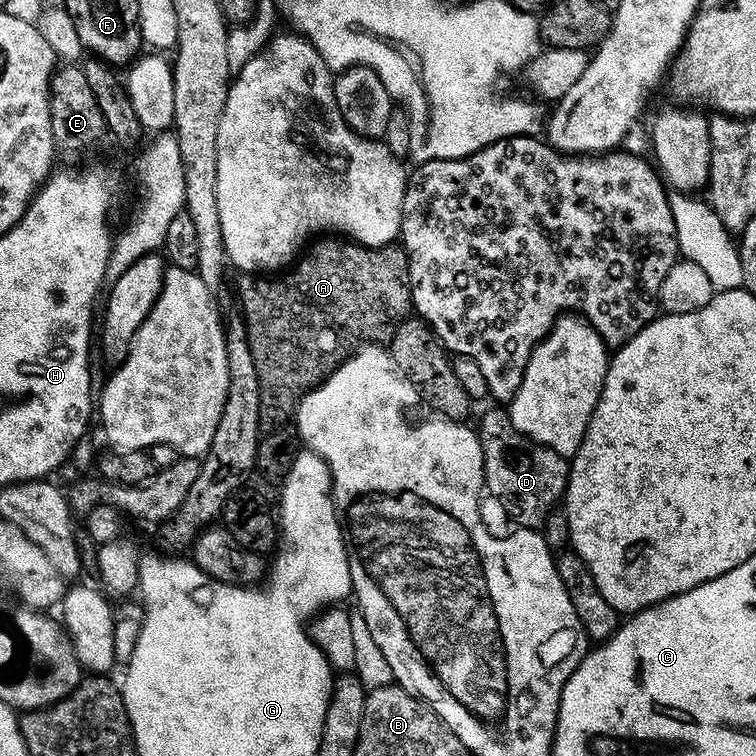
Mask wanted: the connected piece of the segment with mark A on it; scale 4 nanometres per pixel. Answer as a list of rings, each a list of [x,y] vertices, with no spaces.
[[[320,238],[315,243],[309,256],[301,255],[298,263],[283,274],[244,274],[236,284],[254,370],[258,370],[260,426],[264,430],[287,425],[284,423],[293,419],[301,396],[323,384],[361,346],[380,346],[391,341],[394,330],[413,311],[408,256],[403,247],[390,243],[382,248],[366,248],[344,238]]]

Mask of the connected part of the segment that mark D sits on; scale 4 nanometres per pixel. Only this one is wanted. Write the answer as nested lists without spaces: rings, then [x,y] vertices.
[[[492,406],[489,412],[480,416],[478,435],[484,455],[484,482],[486,492],[497,496],[512,511],[519,527],[536,530],[544,519],[561,503],[568,488],[569,461],[554,450],[523,436],[512,425],[512,417],[503,407]]]

